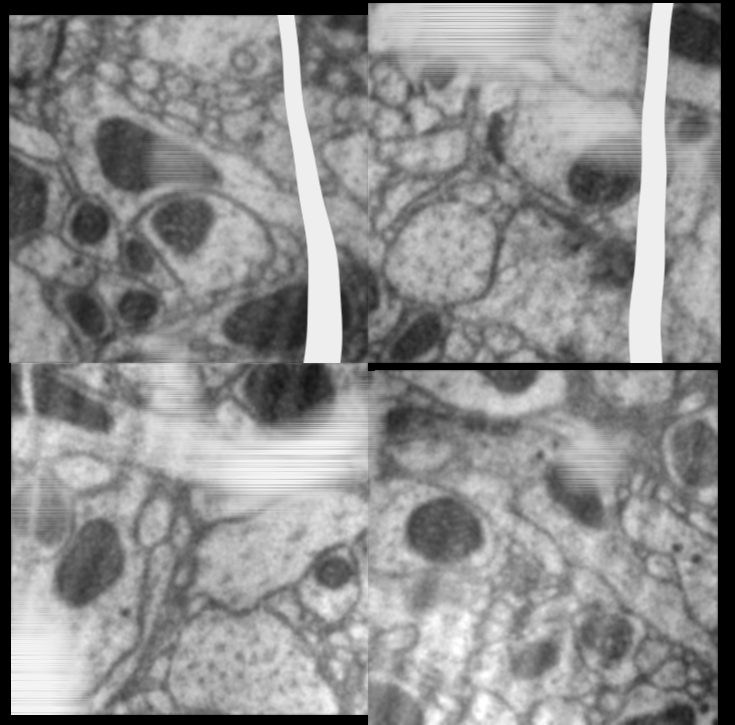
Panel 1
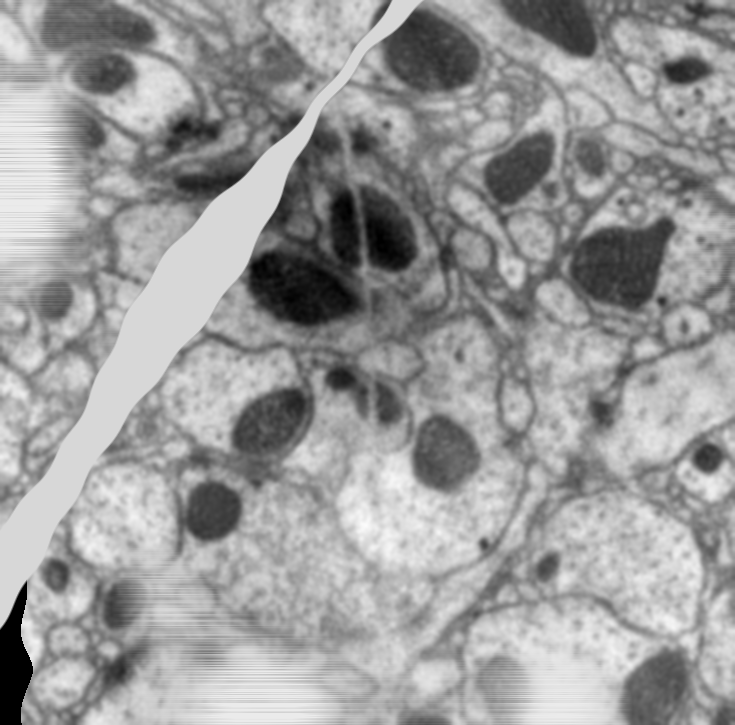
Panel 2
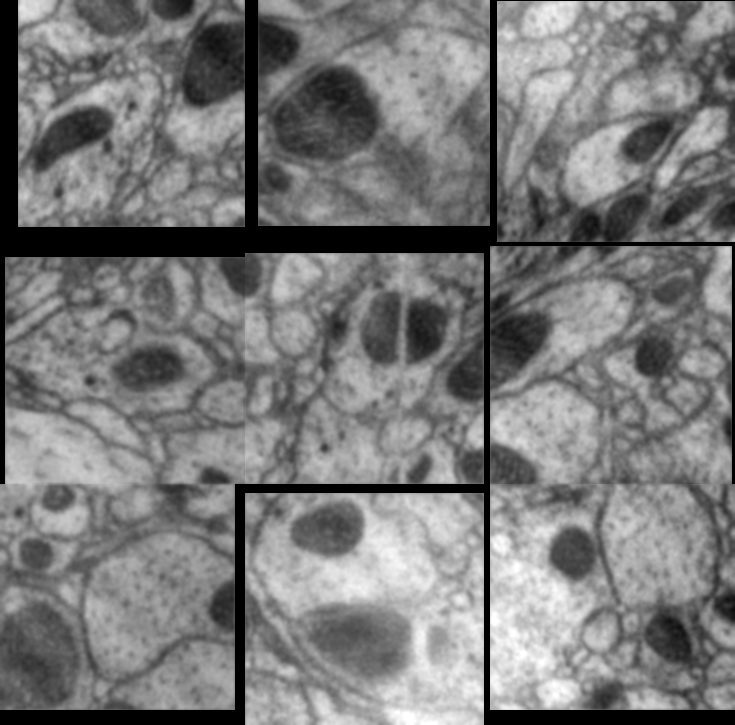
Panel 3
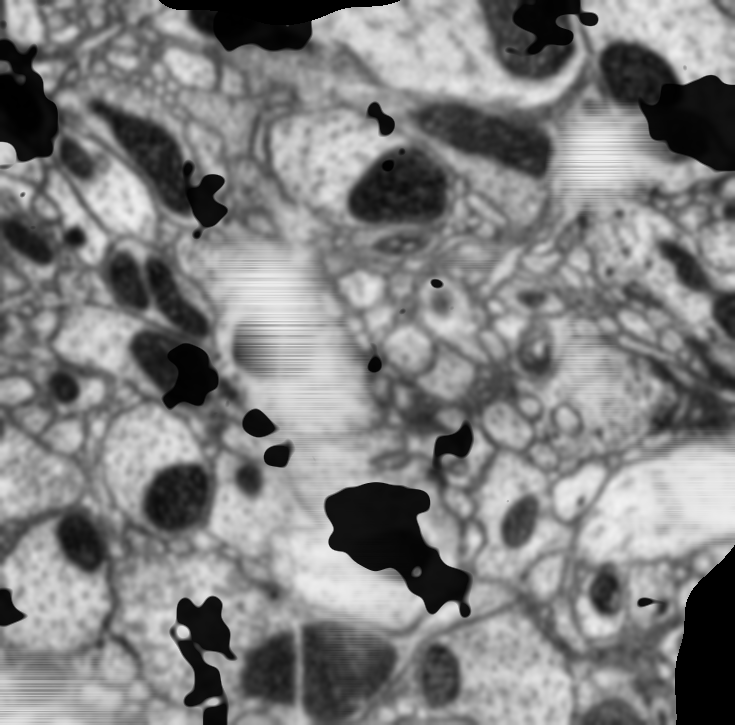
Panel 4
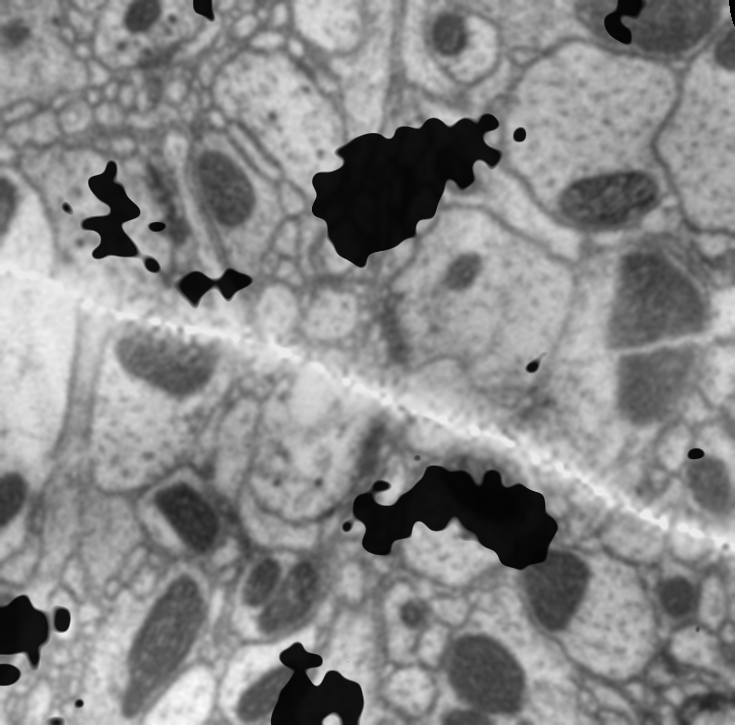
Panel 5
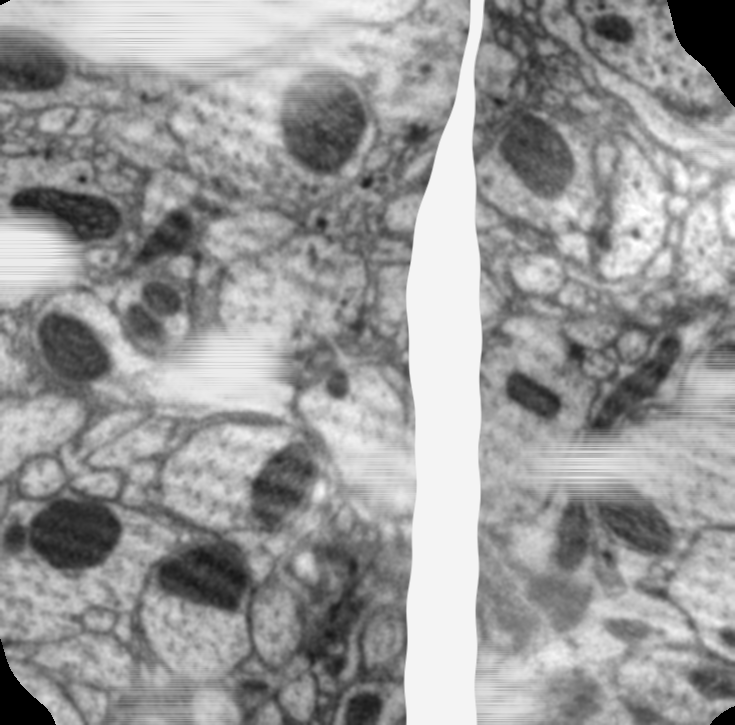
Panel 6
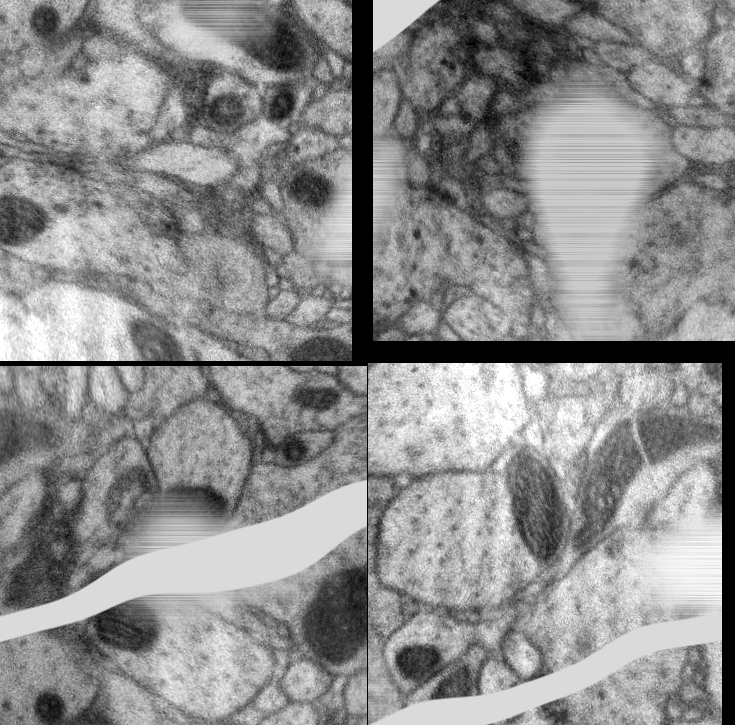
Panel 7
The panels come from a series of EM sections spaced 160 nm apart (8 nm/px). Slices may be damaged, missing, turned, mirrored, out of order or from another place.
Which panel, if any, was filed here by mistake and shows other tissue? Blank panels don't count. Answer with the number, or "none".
none

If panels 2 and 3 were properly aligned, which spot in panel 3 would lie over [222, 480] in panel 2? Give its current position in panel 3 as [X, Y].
[557, 516]

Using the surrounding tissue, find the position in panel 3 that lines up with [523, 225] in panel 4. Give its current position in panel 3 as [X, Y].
[196, 154]

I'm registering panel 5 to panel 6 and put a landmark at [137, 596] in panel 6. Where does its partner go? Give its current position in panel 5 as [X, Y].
[562, 655]

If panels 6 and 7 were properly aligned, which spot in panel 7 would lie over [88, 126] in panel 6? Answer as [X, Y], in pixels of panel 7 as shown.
[282, 299]

